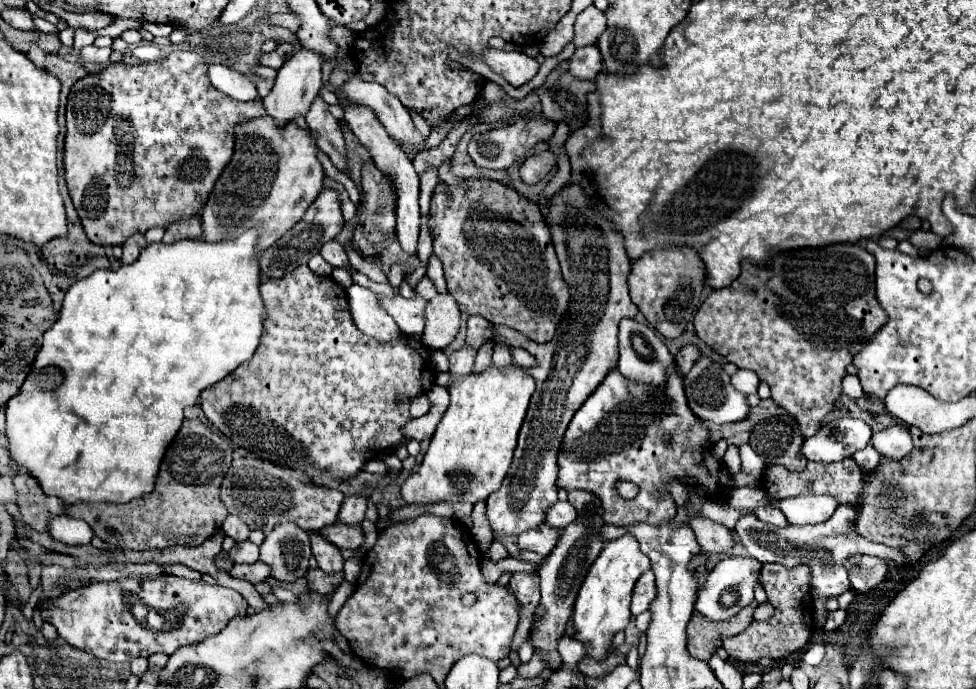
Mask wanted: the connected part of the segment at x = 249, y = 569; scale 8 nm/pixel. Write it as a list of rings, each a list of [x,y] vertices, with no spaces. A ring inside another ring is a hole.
[[[258,560],[258,562],[254,562],[254,564],[234,564],[234,566],[228,570],[228,574],[234,576],[234,578],[244,578],[244,580],[256,584],[262,581],[268,582],[268,578],[270,578],[270,568],[268,568],[264,562]]]

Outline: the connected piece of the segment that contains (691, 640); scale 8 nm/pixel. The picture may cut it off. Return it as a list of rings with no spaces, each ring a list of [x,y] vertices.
[[[752,602],[746,608],[742,608],[738,612],[738,616],[734,616],[732,620],[720,622],[720,624],[708,622],[708,620],[704,620],[704,616],[700,616],[696,612],[686,628],[690,656],[696,660],[702,660],[702,662],[708,662],[716,654],[716,650],[720,648],[724,638],[736,636],[752,622],[752,612],[756,606],[758,606],[758,602]]]

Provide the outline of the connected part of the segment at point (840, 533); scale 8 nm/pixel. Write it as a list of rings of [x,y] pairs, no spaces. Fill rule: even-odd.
[[[840,506],[830,520],[814,526],[786,526],[776,528],[766,522],[760,522],[754,514],[744,514],[736,522],[736,536],[740,538],[742,546],[762,564],[764,562],[776,562],[784,564],[788,568],[794,566],[808,566],[810,568],[810,592],[814,600],[840,596],[850,588],[848,572],[844,568],[844,562],[852,554],[872,554],[878,558],[894,560],[898,566],[908,562],[908,556],[900,548],[886,548],[884,544],[874,544],[864,540],[854,530],[854,520],[858,518],[858,510],[852,506]]]

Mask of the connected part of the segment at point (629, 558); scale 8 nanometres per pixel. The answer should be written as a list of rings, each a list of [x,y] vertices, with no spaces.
[[[622,536],[618,540],[608,542],[600,556],[596,558],[596,562],[592,564],[592,568],[588,570],[572,614],[574,628],[572,638],[586,646],[588,658],[604,660],[612,646],[612,638],[628,626],[632,618],[630,614],[632,588],[646,570],[650,570],[650,560],[638,550],[638,540],[634,536]]]

